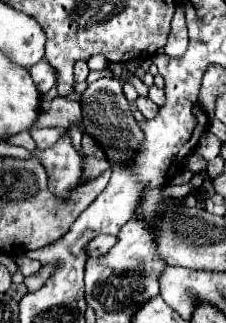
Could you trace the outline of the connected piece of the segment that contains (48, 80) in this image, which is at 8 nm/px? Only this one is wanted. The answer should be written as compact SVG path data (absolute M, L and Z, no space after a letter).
M40 61L40 63L32 65L32 67L30 67L30 75L32 75L32 79L34 79L34 83L36 83L36 87L38 87L38 91L40 91L42 95L46 95L46 93L56 85L54 69L52 69L50 63L46 63L46 61Z

